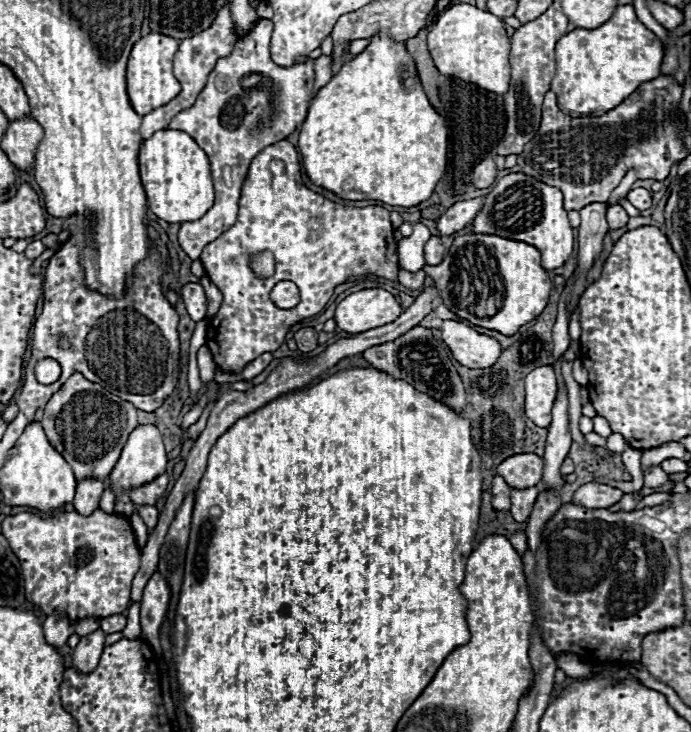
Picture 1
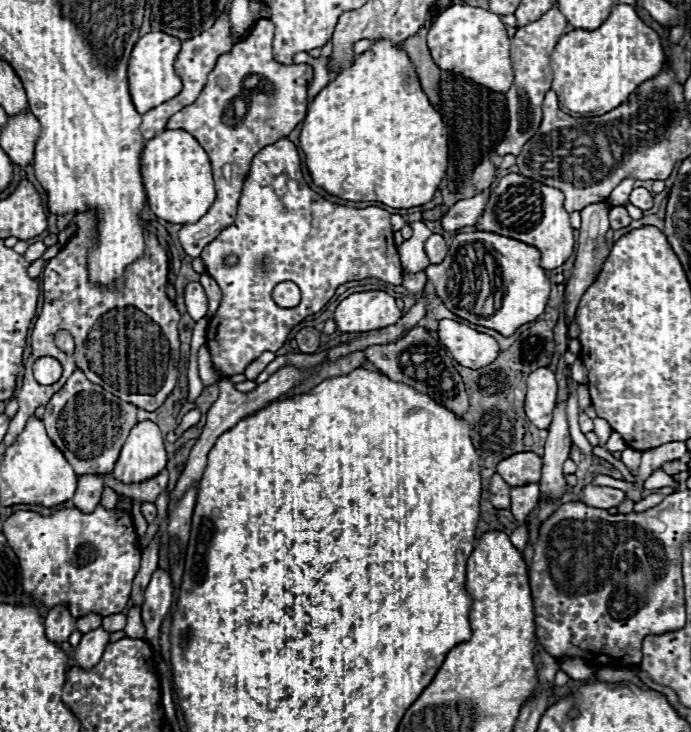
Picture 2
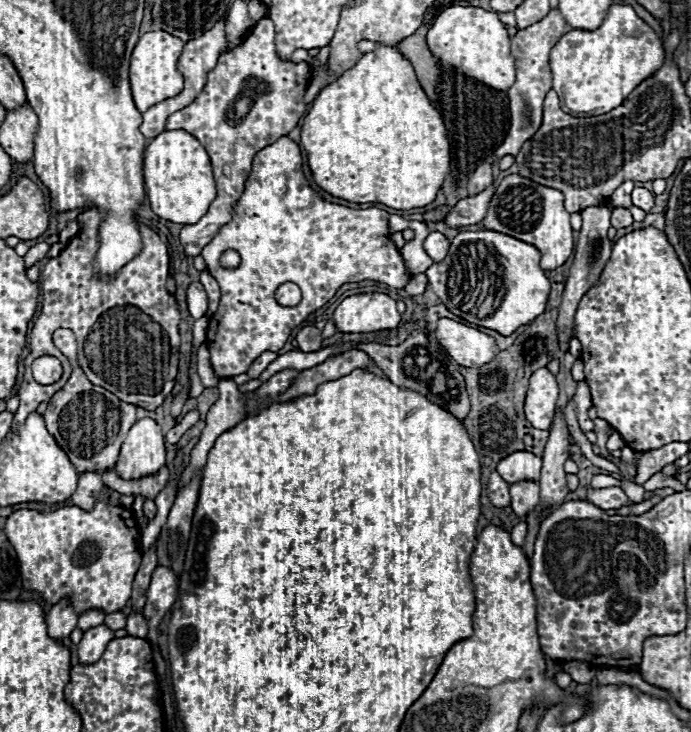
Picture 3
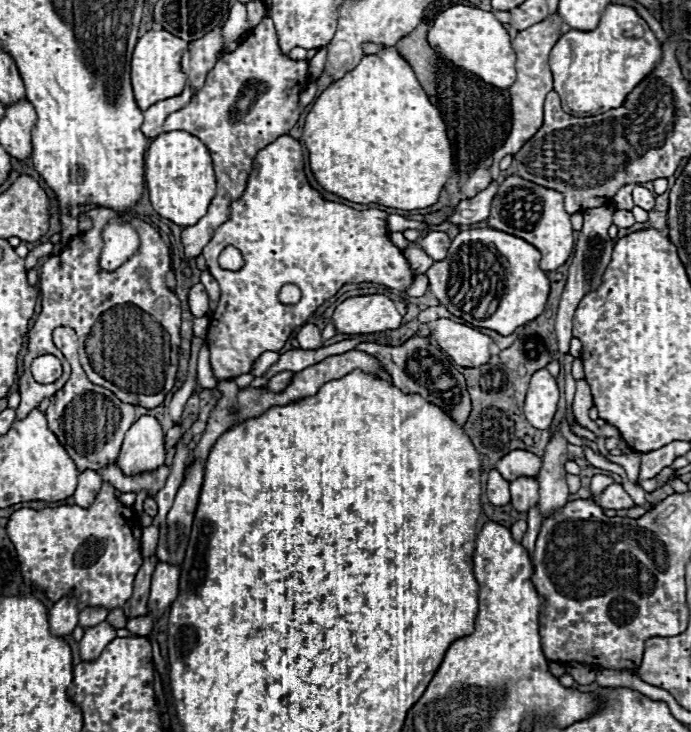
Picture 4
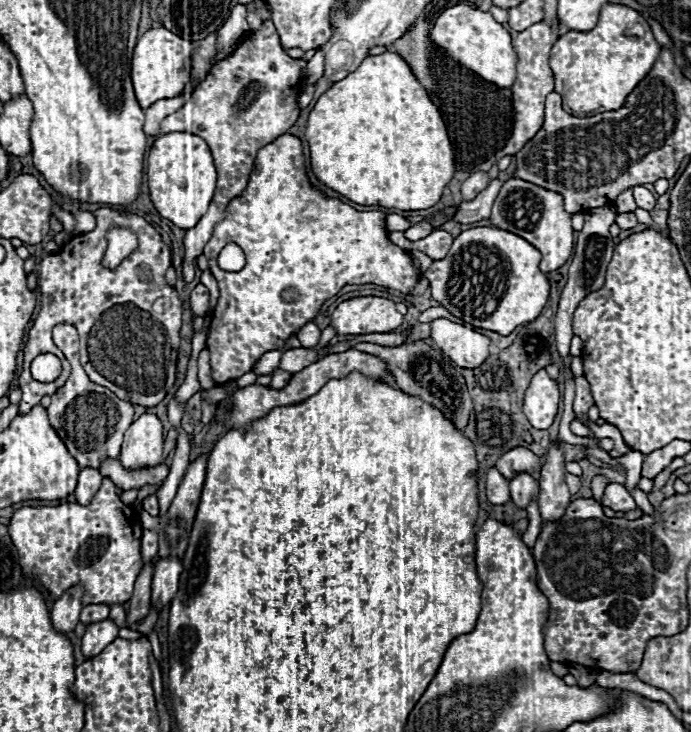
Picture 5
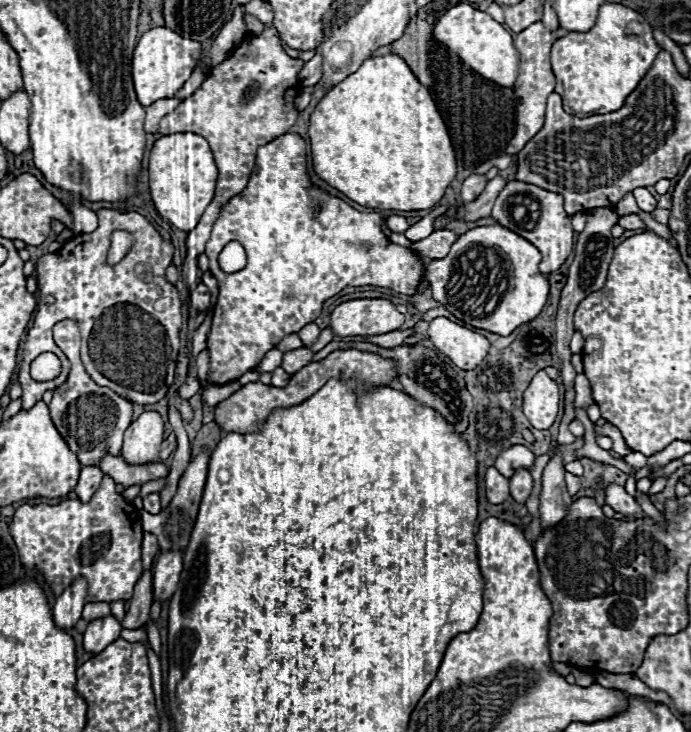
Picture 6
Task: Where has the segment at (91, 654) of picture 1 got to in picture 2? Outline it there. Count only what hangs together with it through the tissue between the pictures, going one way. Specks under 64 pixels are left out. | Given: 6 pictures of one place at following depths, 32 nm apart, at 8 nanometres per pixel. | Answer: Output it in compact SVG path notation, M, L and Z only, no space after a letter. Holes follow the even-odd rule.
M96 628L96 630L84 634L74 652L76 666L80 666L84 670L94 668L100 662L100 656L108 644L108 636L110 636L110 632L106 632L102 628Z

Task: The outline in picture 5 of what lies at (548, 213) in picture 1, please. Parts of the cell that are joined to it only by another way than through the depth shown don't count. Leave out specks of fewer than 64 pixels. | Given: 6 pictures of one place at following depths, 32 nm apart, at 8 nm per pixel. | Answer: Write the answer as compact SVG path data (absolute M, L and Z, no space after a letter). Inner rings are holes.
M510 178L502 184L502 188L494 200L490 222L492 222L492 226L512 232L512 234L528 240L532 246L536 246L542 252L542 262L540 262L542 272L558 270L572 254L574 230L570 224L570 214L564 210L562 196L558 192L540 188L540 186L520 180L520 178Z

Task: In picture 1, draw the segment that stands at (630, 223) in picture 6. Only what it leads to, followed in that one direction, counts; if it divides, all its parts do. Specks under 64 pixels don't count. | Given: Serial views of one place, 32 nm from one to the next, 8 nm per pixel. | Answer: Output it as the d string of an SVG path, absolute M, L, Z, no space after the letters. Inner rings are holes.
M610 204L606 210L606 220L608 220L608 226L612 230L622 228L628 222L628 214L624 212L624 208L620 204Z

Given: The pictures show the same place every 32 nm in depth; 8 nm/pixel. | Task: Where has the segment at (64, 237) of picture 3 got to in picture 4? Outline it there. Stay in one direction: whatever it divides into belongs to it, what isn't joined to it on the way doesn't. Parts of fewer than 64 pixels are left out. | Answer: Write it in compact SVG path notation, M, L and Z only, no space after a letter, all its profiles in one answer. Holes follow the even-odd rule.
M59 212L59 215L61 216L63 223L61 243L66 245L73 236L80 233L78 229L79 222L78 219L72 218L68 214L62 214L62 212Z

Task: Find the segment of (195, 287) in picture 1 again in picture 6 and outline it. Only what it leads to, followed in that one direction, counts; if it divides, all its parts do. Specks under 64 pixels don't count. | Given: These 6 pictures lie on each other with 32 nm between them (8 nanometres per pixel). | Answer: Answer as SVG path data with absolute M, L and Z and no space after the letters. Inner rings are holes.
M198 284L196 290L190 294L190 304L192 304L192 308L196 312L204 312L204 310L207 311L209 309L210 292L208 292L208 288L204 284Z

